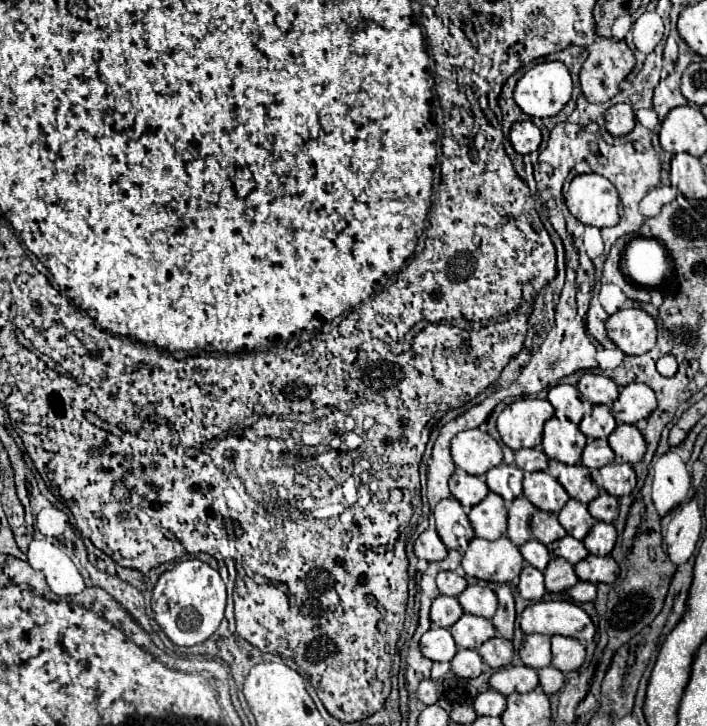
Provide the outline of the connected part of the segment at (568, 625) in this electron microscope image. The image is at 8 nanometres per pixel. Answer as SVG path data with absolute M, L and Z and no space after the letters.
M540 601L524 609L520 627L524 633L564 635L578 641L588 641L594 635L592 619L570 601Z

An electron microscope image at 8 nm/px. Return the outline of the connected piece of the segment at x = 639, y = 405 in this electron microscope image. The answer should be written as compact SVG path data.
M630 383L622 387L620 397L612 405L612 415L618 423L638 423L656 409L656 395L644 383Z

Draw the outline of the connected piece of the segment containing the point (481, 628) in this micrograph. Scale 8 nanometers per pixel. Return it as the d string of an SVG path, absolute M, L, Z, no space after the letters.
M462 615L452 627L450 633L458 647L478 649L484 641L496 635L496 629L490 619L480 619L478 615Z

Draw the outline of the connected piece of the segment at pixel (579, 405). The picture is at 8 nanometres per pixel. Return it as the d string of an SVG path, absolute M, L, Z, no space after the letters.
M554 385L548 391L548 401L552 403L558 419L568 419L580 423L584 416L590 415L593 405L580 398L580 391L574 385Z

